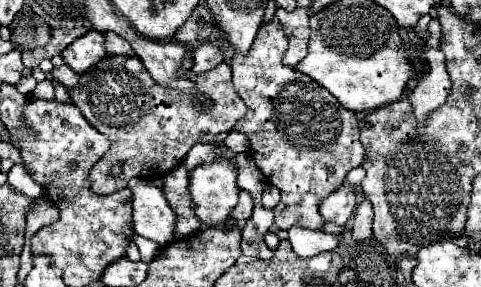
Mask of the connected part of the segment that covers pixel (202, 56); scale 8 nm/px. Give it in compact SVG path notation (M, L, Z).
M202 43L194 51L194 67L192 67L192 73L204 73L208 69L218 67L222 61L224 61L224 53L218 47L214 47L210 43Z

